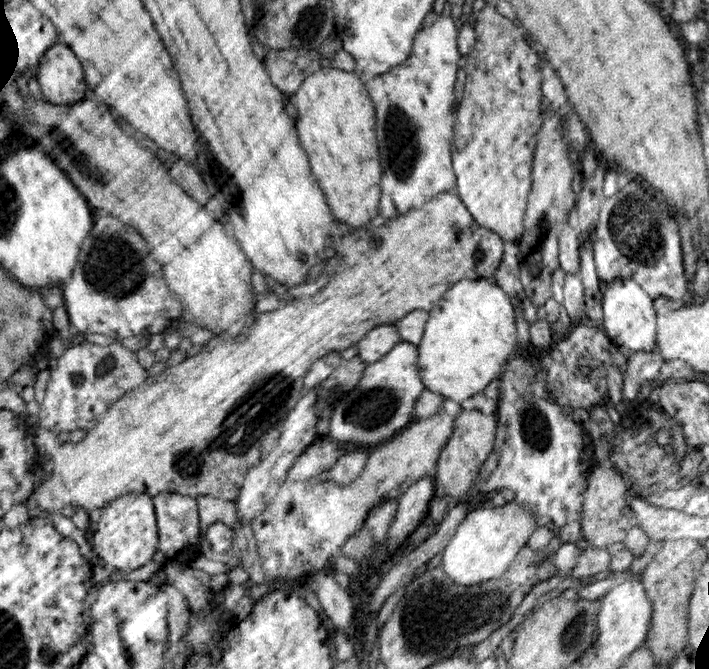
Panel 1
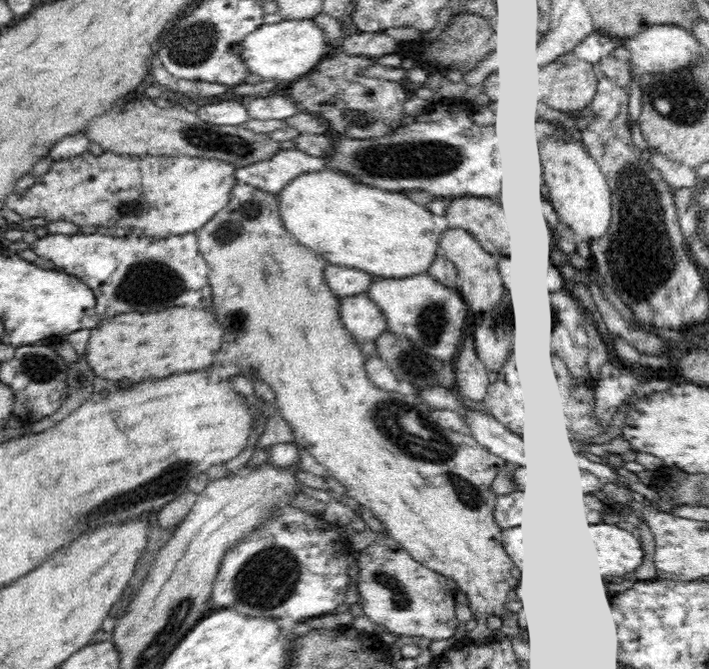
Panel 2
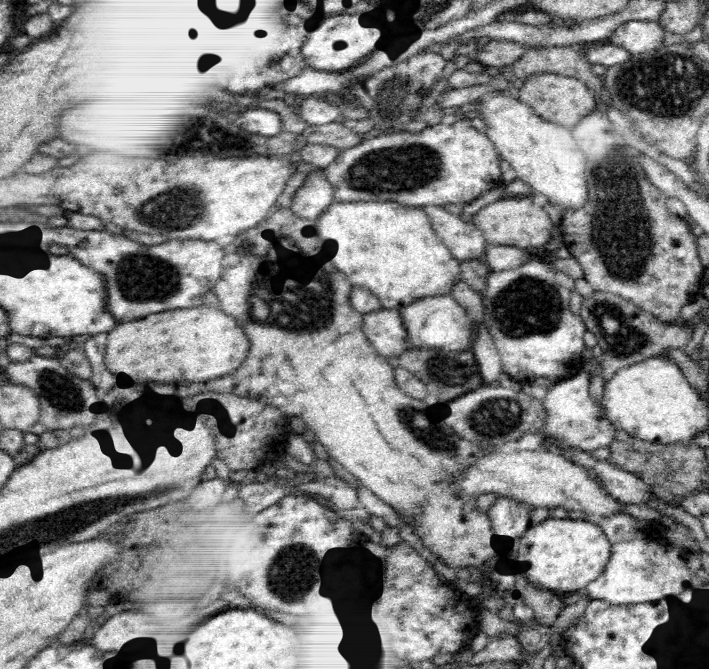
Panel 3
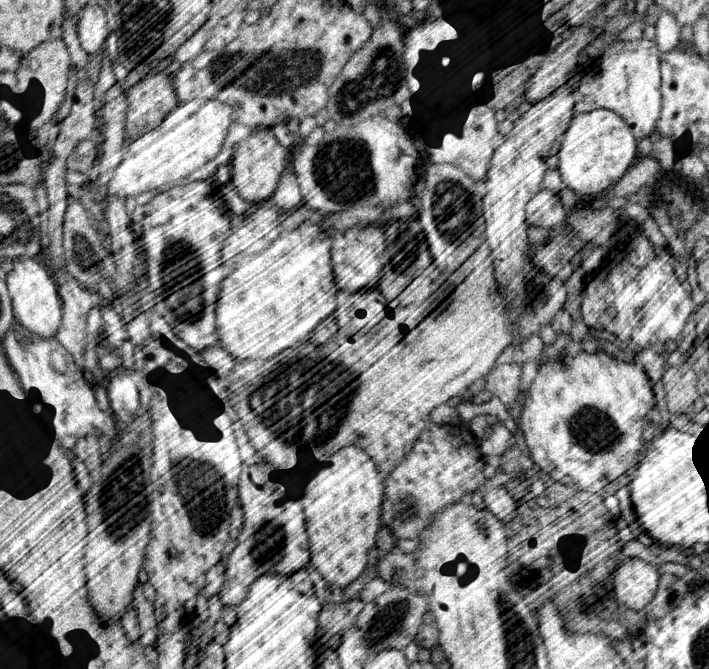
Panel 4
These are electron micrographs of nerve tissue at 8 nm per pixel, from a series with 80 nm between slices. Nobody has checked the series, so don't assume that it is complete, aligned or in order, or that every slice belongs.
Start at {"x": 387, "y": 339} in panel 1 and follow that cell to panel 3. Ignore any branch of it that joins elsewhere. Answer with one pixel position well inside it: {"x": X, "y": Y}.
{"x": 384, "y": 328}

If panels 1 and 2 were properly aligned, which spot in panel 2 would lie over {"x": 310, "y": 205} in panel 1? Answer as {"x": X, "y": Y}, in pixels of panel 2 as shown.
{"x": 196, "y": 387}

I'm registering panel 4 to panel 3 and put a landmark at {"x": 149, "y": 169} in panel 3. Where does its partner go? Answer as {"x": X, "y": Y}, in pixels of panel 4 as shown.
{"x": 161, "y": 518}

